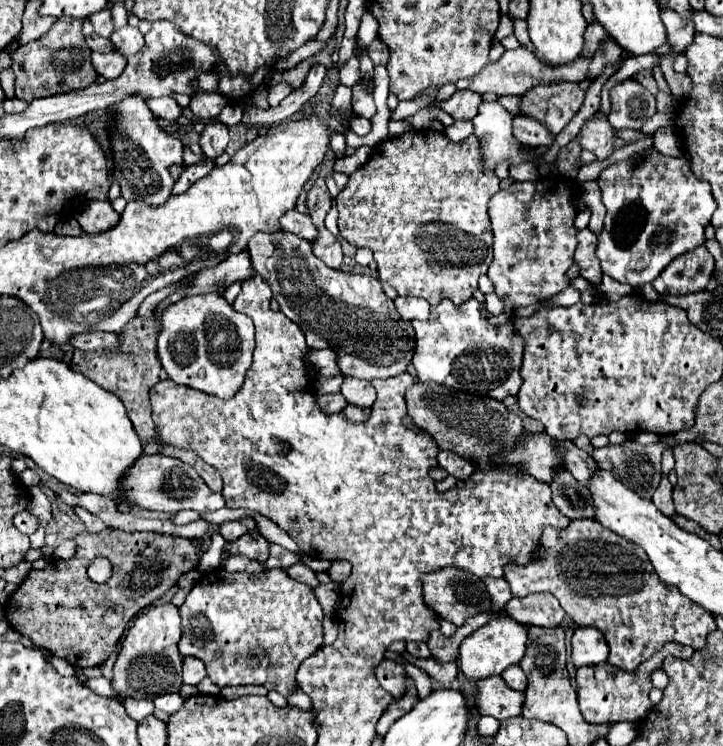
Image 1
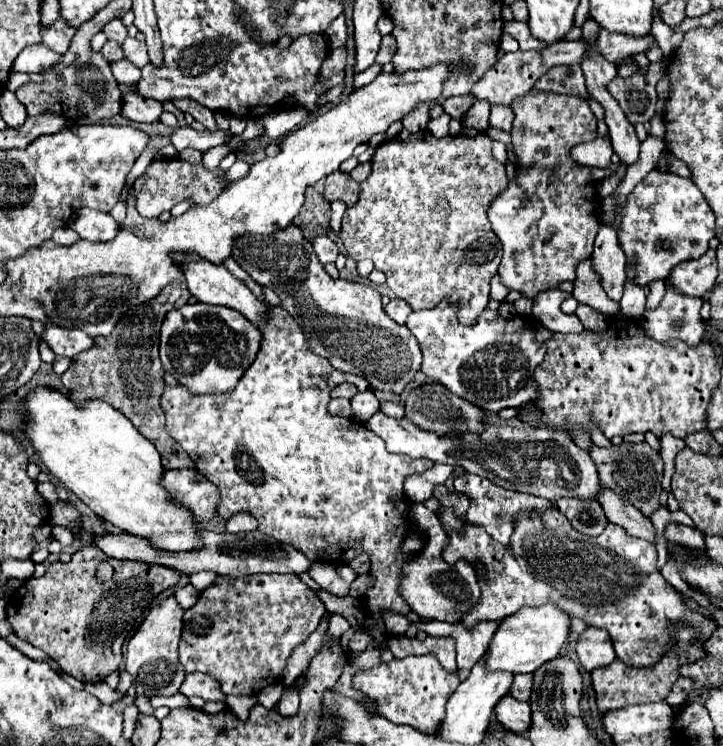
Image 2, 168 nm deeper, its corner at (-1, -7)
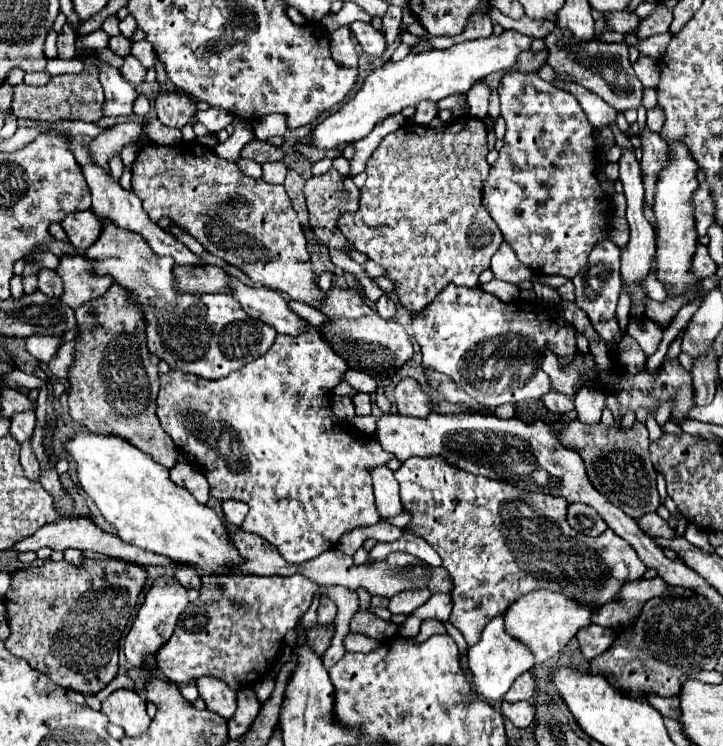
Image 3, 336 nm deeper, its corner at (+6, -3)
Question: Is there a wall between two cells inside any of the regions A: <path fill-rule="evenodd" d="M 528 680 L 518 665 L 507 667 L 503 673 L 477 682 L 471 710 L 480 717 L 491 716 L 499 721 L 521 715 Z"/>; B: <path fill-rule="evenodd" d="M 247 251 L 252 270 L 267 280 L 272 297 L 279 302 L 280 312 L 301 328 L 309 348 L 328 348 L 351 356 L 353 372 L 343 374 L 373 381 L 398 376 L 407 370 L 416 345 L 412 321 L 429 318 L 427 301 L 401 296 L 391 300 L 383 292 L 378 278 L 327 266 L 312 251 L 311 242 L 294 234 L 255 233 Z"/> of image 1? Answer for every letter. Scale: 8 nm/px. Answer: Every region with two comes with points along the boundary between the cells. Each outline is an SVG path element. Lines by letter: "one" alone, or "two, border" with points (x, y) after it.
A: two, border (500, 675), (510, 687), (523, 692)
B: two, border (394, 300), (396, 311), (404, 319), (411, 321)

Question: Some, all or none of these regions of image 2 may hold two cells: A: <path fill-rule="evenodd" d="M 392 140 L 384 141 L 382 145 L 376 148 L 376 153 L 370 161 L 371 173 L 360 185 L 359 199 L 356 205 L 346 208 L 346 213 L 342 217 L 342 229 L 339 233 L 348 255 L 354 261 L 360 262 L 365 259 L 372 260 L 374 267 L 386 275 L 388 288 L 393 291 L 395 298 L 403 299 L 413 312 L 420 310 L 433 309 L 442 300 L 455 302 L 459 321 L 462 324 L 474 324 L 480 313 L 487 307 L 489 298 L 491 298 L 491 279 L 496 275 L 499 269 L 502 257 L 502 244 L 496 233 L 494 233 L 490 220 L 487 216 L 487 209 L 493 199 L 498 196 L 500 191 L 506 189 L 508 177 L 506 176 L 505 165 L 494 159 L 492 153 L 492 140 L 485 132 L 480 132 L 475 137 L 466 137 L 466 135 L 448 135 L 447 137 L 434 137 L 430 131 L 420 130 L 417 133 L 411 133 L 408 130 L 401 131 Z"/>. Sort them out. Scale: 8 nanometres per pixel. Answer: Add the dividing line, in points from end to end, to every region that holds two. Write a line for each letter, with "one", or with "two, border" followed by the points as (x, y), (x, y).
A: one

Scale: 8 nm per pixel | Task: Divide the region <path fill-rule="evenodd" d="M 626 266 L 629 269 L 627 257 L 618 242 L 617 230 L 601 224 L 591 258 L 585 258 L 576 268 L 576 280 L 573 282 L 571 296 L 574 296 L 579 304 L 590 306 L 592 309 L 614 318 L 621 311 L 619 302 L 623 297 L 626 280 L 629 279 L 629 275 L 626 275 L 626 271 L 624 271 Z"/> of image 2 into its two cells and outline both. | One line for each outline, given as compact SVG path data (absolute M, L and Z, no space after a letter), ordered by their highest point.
M601 224L595 239L591 264L595 273L599 274L602 288L611 301L620 302L624 285L629 279L629 275L624 271L626 266L629 269L629 263L618 242L617 230Z
M585 258L576 268L576 280L573 282L571 296L578 301L614 318L621 311L617 301L611 301L600 283L599 274L595 273L591 258Z

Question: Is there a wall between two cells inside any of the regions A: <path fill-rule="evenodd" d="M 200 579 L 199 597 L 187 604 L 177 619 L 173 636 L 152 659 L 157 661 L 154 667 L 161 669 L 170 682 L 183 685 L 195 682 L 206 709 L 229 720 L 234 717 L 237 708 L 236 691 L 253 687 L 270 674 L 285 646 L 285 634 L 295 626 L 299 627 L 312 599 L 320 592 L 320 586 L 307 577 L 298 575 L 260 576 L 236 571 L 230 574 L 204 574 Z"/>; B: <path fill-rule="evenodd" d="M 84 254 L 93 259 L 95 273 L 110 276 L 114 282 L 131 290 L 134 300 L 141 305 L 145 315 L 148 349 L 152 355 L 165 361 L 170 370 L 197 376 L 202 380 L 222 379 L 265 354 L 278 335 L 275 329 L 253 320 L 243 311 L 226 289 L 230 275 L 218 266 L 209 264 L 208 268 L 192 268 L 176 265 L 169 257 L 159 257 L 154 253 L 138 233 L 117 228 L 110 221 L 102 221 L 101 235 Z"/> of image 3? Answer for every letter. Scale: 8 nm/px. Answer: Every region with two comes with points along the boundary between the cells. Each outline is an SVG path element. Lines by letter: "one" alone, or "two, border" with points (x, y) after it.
A: two, border (194, 681), (199, 676), (206, 674), (224, 681), (235, 691)
B: two, border (174, 264), (171, 267), (171, 273), (174, 287), (179, 292), (189, 294), (229, 294)

